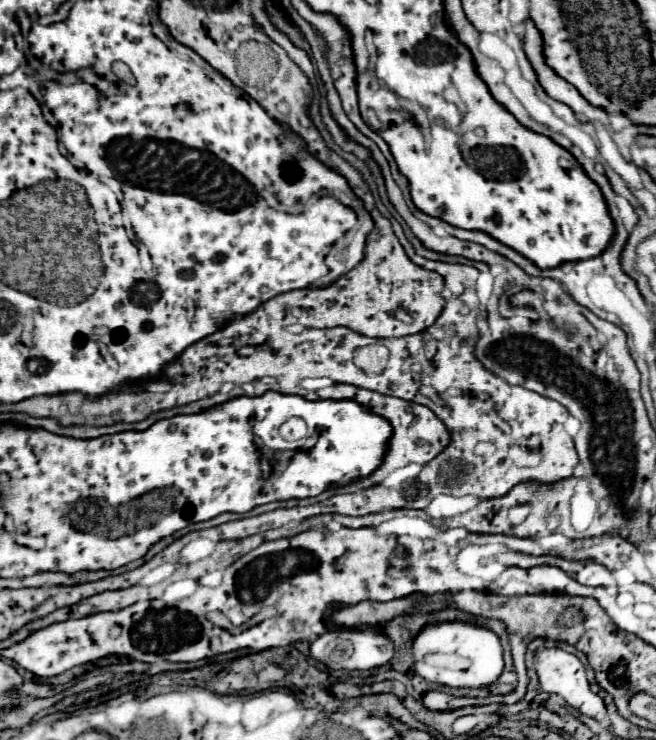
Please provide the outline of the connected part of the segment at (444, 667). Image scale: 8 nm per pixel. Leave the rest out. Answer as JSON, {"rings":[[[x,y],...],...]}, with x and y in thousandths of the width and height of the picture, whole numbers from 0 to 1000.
{"rings":[[[713,841],[649,846],[631,865],[631,886],[637,914],[686,930],[738,930],[753,924],[768,905],[765,873],[759,859],[744,849]]]}

